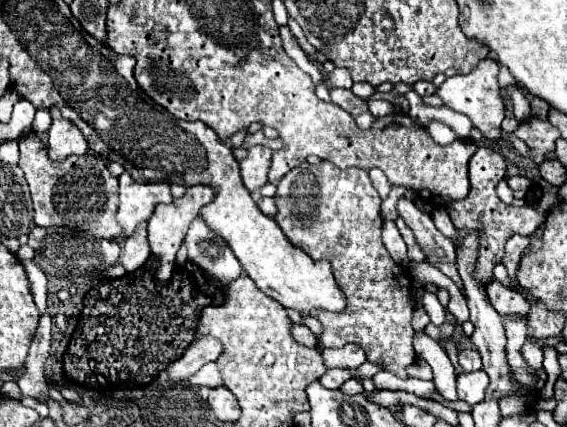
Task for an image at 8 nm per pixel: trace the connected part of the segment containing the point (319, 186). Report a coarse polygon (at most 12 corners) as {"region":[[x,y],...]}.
{"region":[[330,161],[282,177],[276,223],[328,259],[346,311],[324,347],[356,343],[406,379],[412,273],[380,239],[368,171]]}

